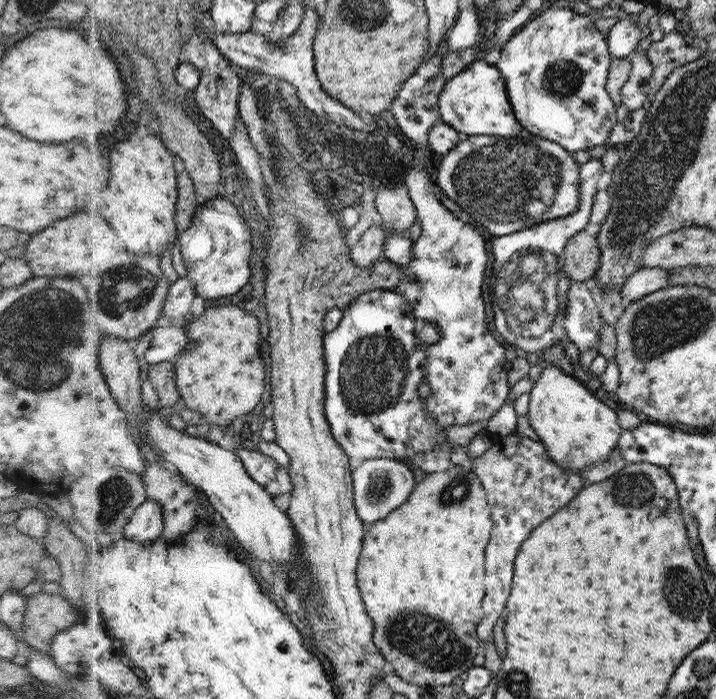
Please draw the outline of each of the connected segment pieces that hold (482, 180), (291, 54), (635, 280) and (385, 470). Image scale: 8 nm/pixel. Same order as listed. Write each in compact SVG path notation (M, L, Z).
M522 132L516 136L470 136L446 153L436 170L437 185L450 200L471 214L479 227L500 237L540 224L546 220L562 218L575 212L581 204L581 166L562 150L560 143L542 139L536 134Z
M311 6L311 8L307 9L306 17L304 18L304 23L302 24L302 27L300 27L300 29L298 29L298 31L294 32L294 35L290 36L290 38L287 38L286 40L283 40L282 42L277 42L276 44L274 44L273 42L270 42L268 40L268 38L266 38L266 36L262 36L262 34L256 34L256 32L244 32L244 34L224 34L224 32L220 32L220 30L218 30L215 27L215 19L213 17L210 18L210 22L211 22L212 30L210 31L209 38L211 38L211 41L233 63L235 63L239 69L246 69L246 70L250 69L252 71L269 74L271 76L278 77L279 79L286 80L287 82L291 83L292 86L294 86L294 88L296 88L299 99L301 101L304 100L304 104L306 104L306 106L308 106L308 108L312 108L312 110L316 110L316 112L318 112L318 114L320 114L320 116L328 116L328 118L332 118L332 120L336 120L336 124L344 124L344 126L348 126L348 128L354 128L354 130L364 130L364 131L370 130L372 132L374 132L374 130L376 130L377 127L381 130L383 129L383 128L380 128L376 123L374 125L370 125L370 126L366 125L366 123L364 123L364 121L362 121L362 119L358 118L358 116L356 116L356 114L354 114L354 112L352 112L352 110L350 110L350 108L346 108L346 106L342 106L342 104L340 104L340 102L336 102L336 100L334 100L334 98L332 98L332 96L330 96L330 94L328 94L328 92L326 92L326 90L324 90L324 88L322 88L322 84L320 84L320 80L318 80L318 72L316 72L316 60L314 60L314 40L316 40L316 36L318 36L318 24L320 24L322 22L322 19L320 19L320 16L318 16L318 12L315 10L315 6Z
M643 267L632 273L627 284L621 289L624 308L631 302L668 287L671 280L669 271L669 269Z
M373 459L358 466L352 471L351 477L354 479L356 511L366 524L372 524L386 518L408 501L412 490L415 490L419 473L410 463L394 459Z

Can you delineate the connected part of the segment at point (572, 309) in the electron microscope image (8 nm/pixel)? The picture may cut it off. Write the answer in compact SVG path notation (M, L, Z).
M572 281L564 318L568 338L576 344L581 353L598 348L603 318L584 281Z

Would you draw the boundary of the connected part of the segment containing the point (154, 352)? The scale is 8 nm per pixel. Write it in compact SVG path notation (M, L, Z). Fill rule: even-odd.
M159 327L149 330L135 343L140 359L152 366L176 360L188 348L190 336L186 327Z

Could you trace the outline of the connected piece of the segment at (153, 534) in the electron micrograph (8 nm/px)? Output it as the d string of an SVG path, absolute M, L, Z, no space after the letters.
M151 499L142 504L132 516L124 535L139 543L153 543L162 538L166 530L165 511L160 502Z

